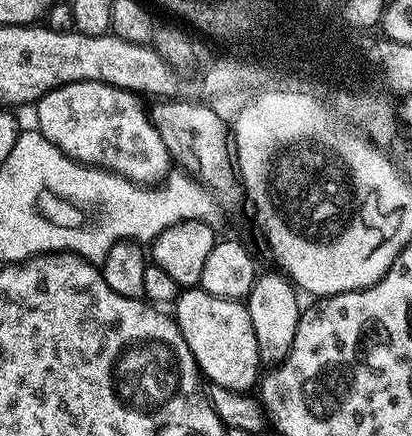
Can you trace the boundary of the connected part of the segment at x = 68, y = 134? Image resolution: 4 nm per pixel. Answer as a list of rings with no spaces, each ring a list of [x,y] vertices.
[[[79,81],[52,89],[35,102],[38,131],[50,143],[63,151],[65,157],[89,167],[99,167],[125,177],[127,181],[140,187],[152,187],[163,182],[169,176],[170,158],[162,136],[152,125],[152,118],[147,108],[140,106],[141,98],[135,92],[119,89],[101,81]]]

